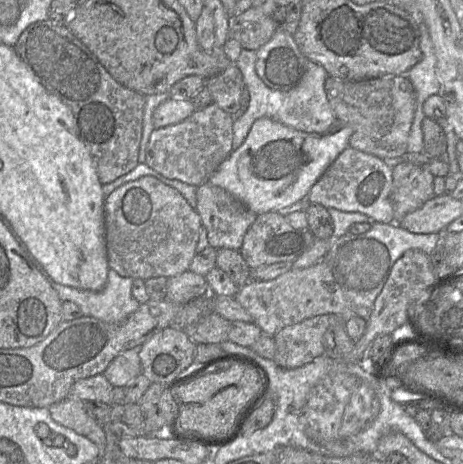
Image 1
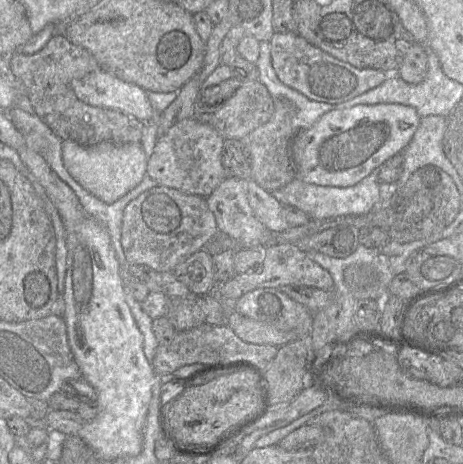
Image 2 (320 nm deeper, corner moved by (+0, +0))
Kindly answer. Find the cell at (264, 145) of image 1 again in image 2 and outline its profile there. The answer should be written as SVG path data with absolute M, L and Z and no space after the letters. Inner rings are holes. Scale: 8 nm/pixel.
M360 104L329 111L312 127L299 130L292 141L296 178L319 186L353 186L387 159L403 152L419 123L415 108L402 104Z

